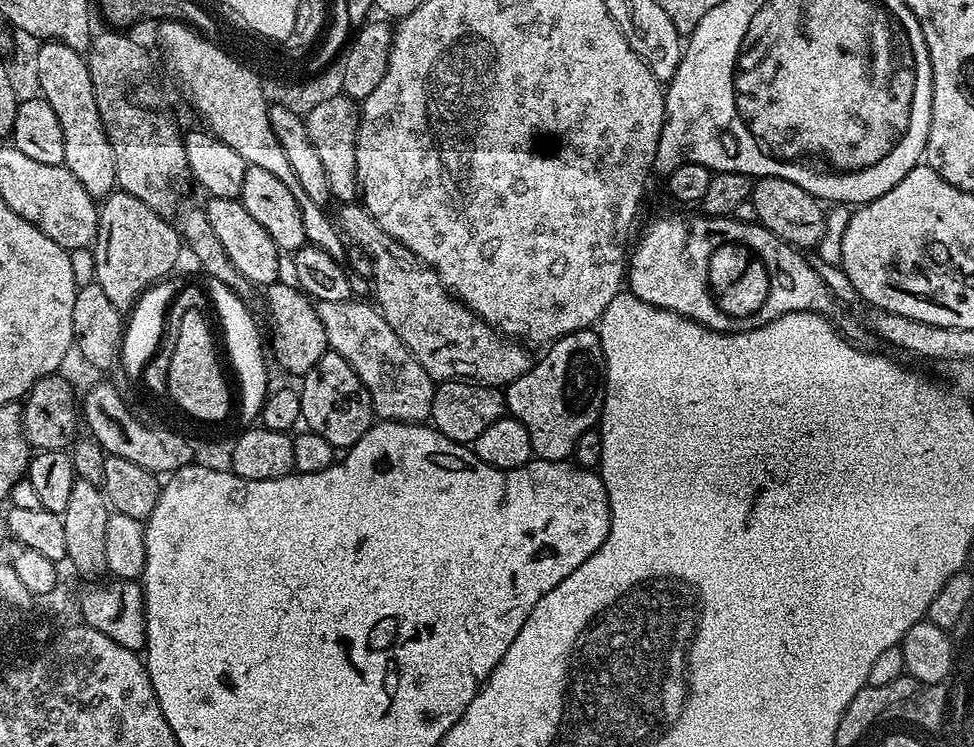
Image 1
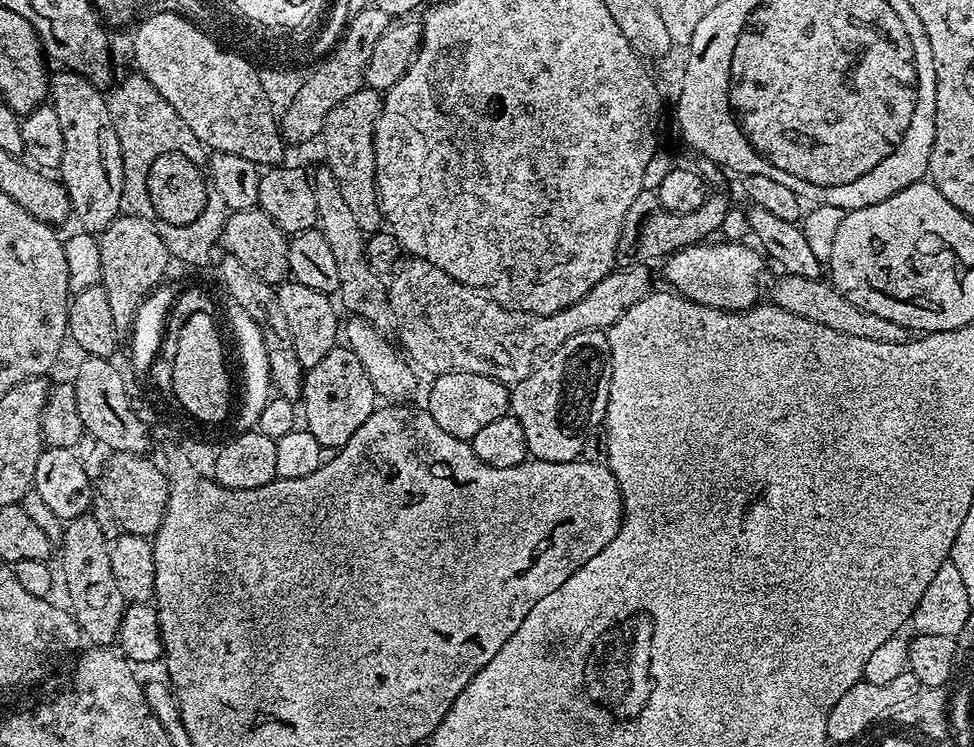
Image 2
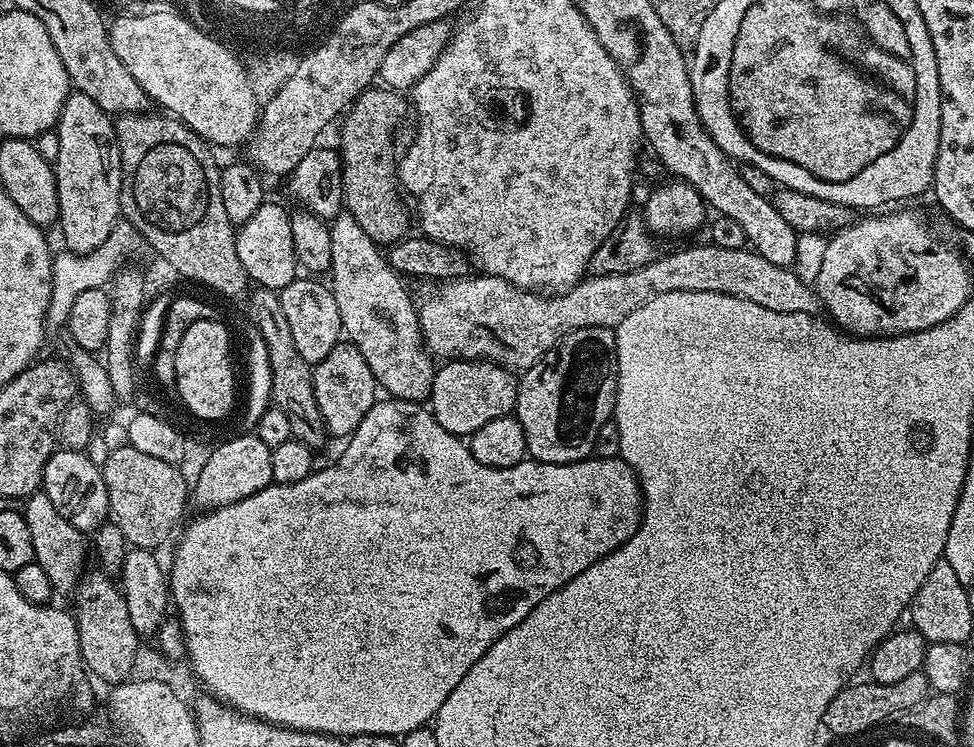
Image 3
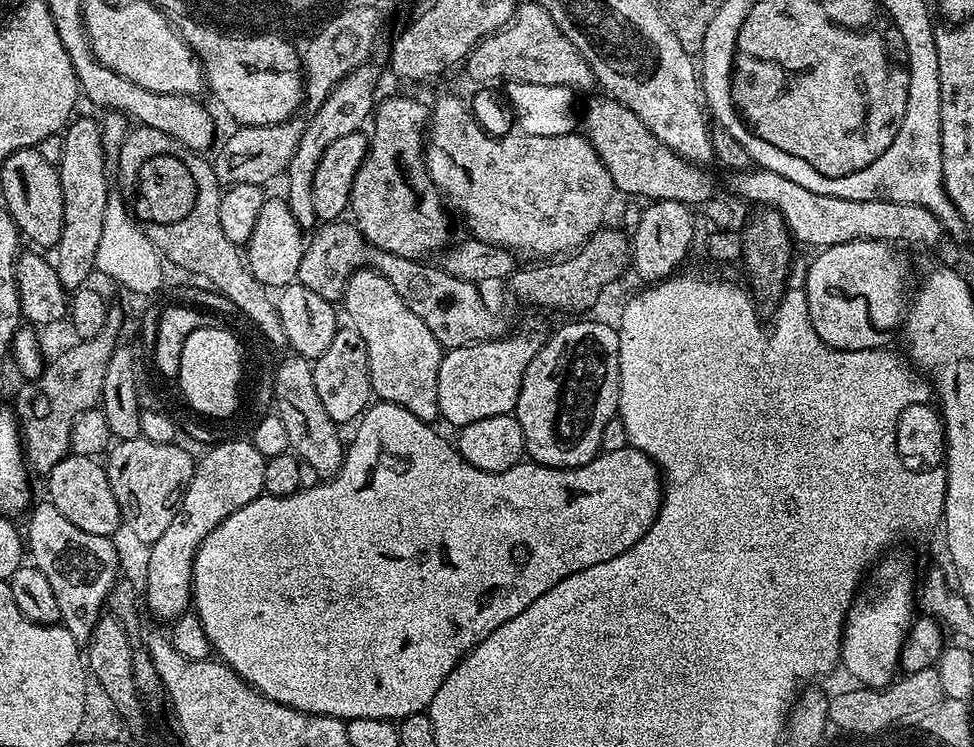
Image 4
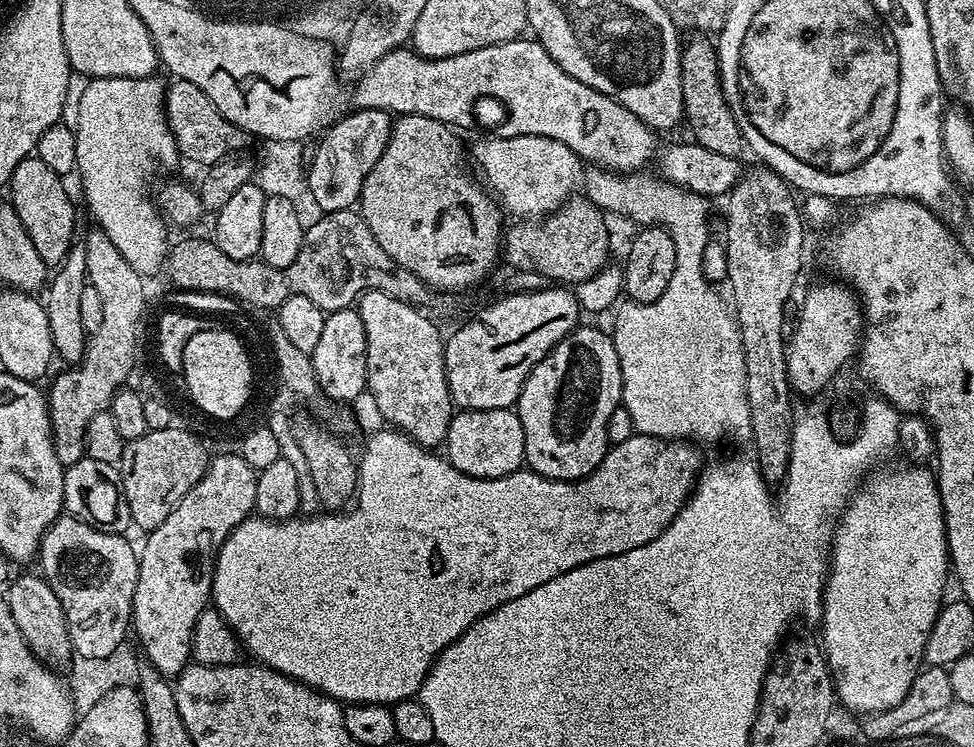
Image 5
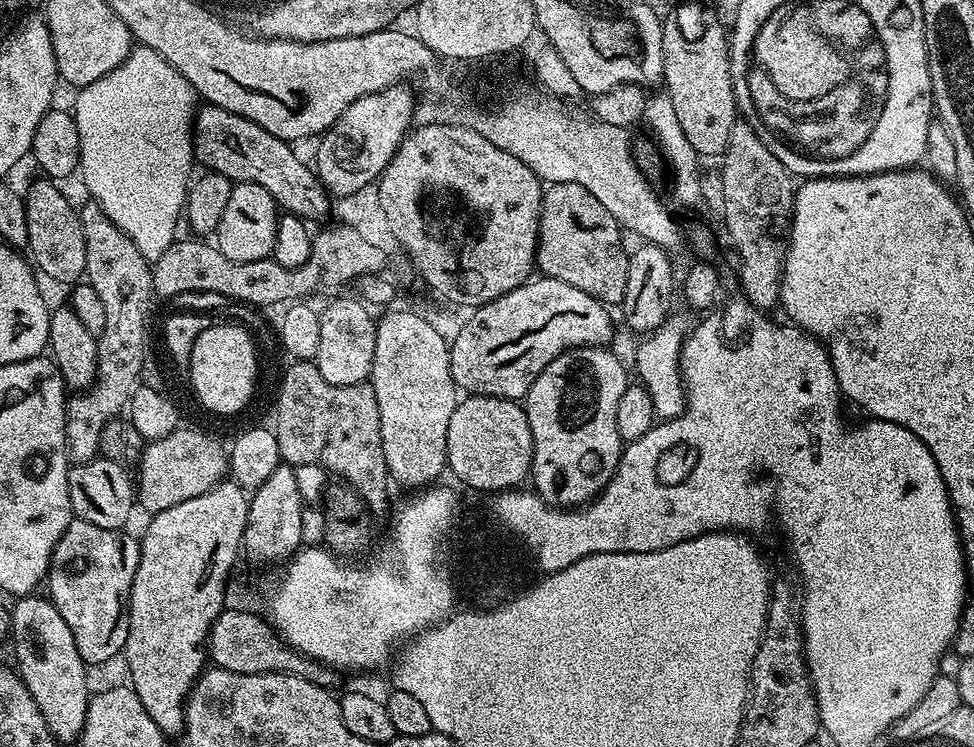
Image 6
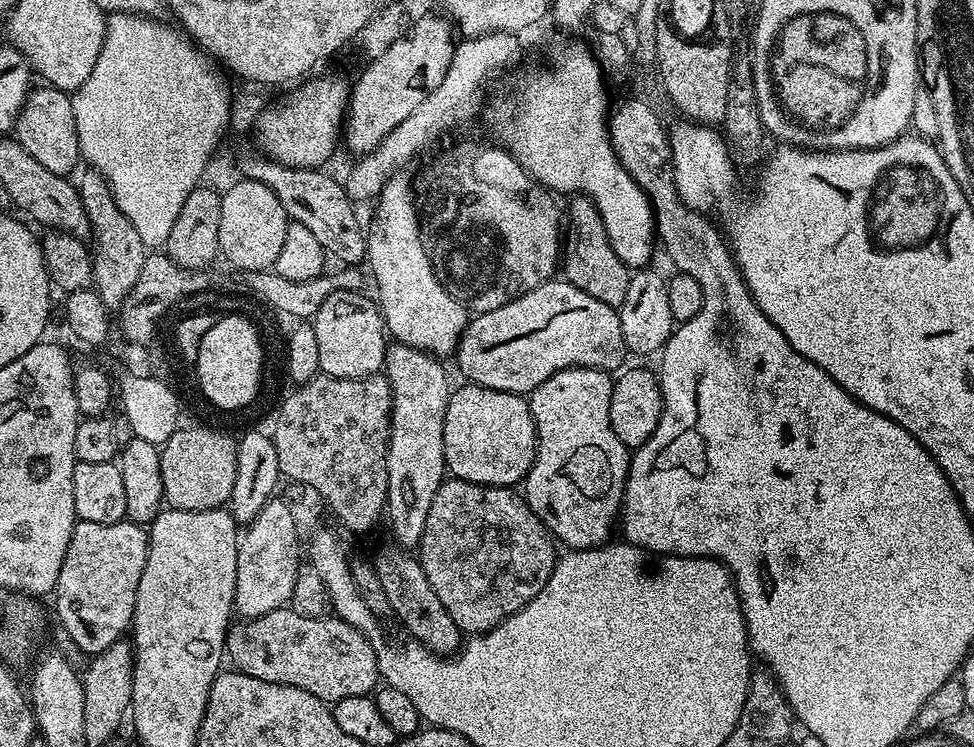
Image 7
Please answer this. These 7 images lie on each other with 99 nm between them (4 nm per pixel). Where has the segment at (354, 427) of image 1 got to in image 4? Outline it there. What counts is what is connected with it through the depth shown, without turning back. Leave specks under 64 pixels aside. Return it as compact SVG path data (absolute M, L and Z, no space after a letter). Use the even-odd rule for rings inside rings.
M337 327L330 346L326 346L326 354L319 356L313 363L312 373L314 390L318 390L322 406L326 406L326 414L330 414L330 418L338 426L359 421L373 403L374 393L370 382L366 342L362 342L362 334L358 334L354 327Z

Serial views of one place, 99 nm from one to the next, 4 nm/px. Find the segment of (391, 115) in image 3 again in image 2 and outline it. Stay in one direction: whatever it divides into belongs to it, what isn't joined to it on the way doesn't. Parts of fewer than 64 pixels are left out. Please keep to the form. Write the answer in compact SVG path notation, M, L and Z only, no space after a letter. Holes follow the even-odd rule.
M370 87L358 89L350 98L342 98L330 114L326 114L326 122L322 133L324 140L324 156L326 167L334 174L334 182L338 182L338 190L342 190L342 198L348 203L354 219L365 234L381 231L380 200L376 196L376 159L372 145L372 129L384 101L381 93Z

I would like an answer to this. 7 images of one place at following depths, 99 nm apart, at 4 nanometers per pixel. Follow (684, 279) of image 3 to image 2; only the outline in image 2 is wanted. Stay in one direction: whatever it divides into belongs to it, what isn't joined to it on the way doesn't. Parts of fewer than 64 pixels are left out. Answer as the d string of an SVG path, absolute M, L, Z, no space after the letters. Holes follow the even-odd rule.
M415 258L407 262L409 264L401 263L395 269L391 277L392 285L389 283L386 288L386 304L390 316L392 312L396 319L396 332L400 335L399 347L409 361L421 373L432 372L433 377L465 372L494 378L509 386L522 382L522 378L530 378L530 374L534 374L534 370L538 370L538 366L542 366L542 362L546 362L546 358L550 358L550 354L554 354L554 350L558 350L566 338L611 328L614 322L618 322L618 318L622 318L622 314L626 314L626 310L630 310L630 306L634 306L634 302L642 302L642 298L654 291L652 276L647 272L647 267L624 266L613 270L602 282L598 282L598 286L594 286L594 290L590 290L590 294L586 294L586 298L580 298L574 306L568 306L566 310L558 310L549 316L539 316L533 312L520 312L517 308L504 308L498 301L489 300L480 289L450 278L446 270L438 270L438 266L430 262ZM780 274L772 284L771 303L782 310L790 310L790 314L798 314L802 318L810 318L810 322L818 322L818 326L826 326L830 330L838 330L838 334L851 334L854 338L867 338L870 342L904 343L909 339L909 329L898 326L898 322L890 322L886 318L878 318L878 314L869 314L854 306L850 298L839 292L827 279L802 278Z

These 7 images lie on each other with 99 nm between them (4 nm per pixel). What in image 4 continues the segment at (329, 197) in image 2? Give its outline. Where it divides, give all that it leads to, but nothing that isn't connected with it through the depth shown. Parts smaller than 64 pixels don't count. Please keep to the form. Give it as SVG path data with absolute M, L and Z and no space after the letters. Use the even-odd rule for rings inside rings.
M374 270L355 272L348 279L342 308L343 304L348 311L347 323L356 328L358 334L362 334L362 342L366 342L375 399L402 406L419 420L435 421L440 416L438 366L442 349L438 338L430 334L426 322L398 298L398 290Z

